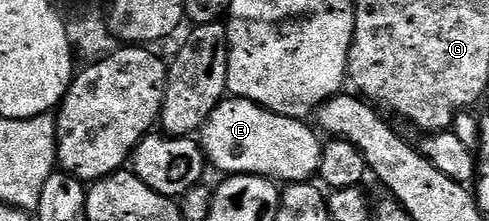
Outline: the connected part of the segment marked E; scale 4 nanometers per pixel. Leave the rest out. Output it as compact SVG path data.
M224 98L201 129L203 154L210 167L220 168L223 174L266 176L284 185L305 184L318 173L323 153L323 144L312 128L303 120L270 112L252 100Z

